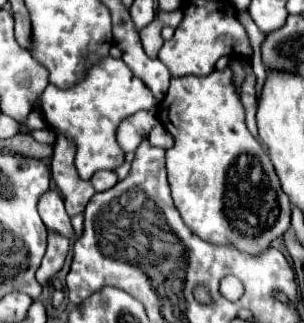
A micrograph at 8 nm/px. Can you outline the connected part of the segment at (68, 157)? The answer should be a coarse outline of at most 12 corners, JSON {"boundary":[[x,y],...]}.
{"boundary":[[59,133],[51,175],[69,217],[95,193],[77,175],[75,141]]}

